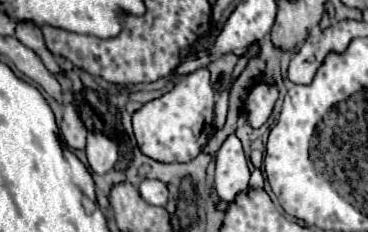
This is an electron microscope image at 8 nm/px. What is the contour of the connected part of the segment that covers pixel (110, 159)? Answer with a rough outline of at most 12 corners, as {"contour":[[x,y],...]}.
{"contour":[[103,134],[87,136],[85,152],[95,174],[109,172],[117,144]]}

